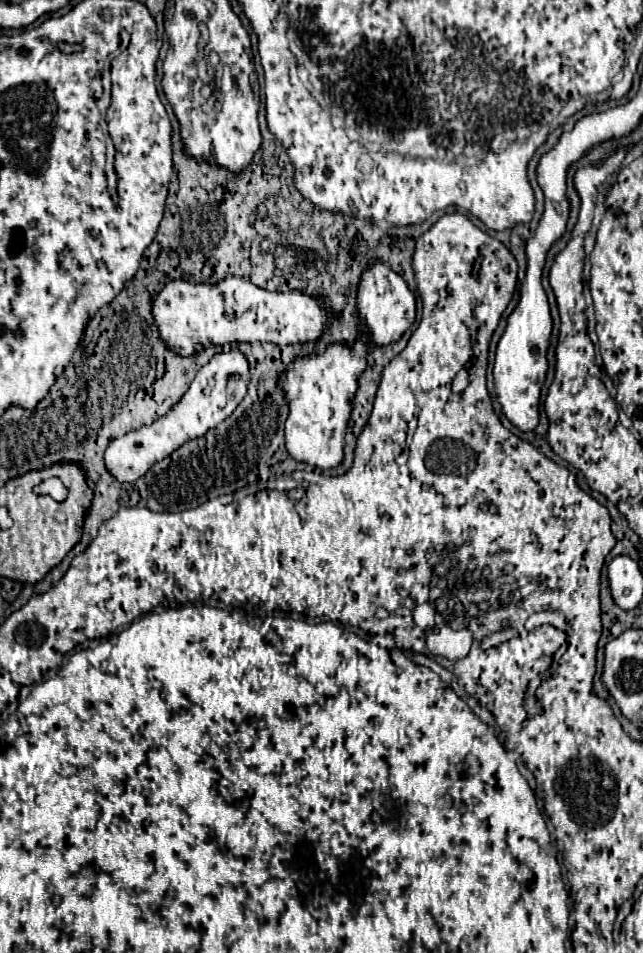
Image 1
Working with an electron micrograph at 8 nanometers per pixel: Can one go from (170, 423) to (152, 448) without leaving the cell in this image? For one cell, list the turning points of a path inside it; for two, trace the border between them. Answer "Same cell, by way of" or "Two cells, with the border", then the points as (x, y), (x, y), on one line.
Same cell, by way of (163, 437)

